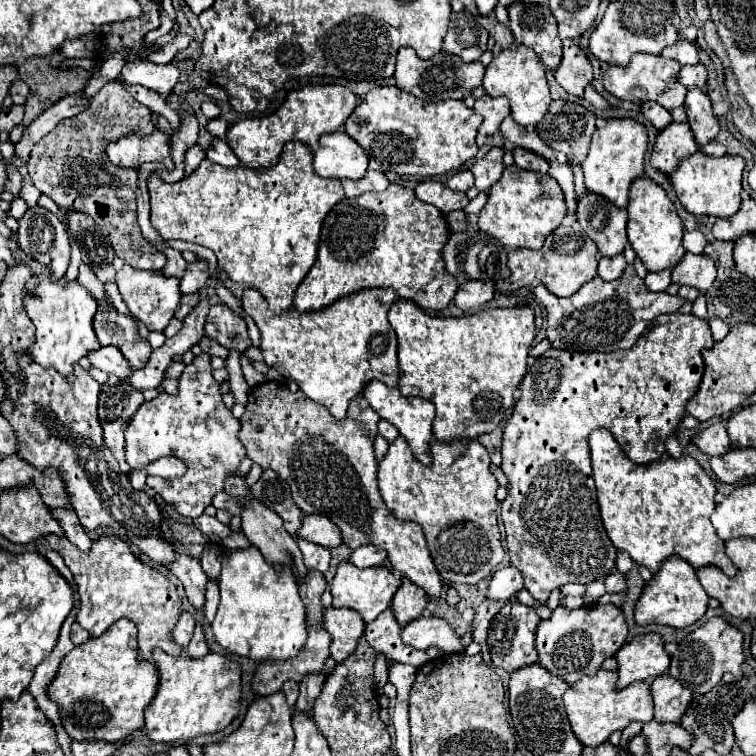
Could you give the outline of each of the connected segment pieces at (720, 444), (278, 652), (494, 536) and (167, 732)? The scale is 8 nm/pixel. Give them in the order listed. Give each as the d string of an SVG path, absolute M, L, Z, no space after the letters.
M722 422L708 424L704 430L700 430L692 440L706 456L722 456L730 450L726 426Z
M258 548L232 550L222 558L222 574L218 578L220 606L212 622L214 640L224 650L252 658L254 662L264 660L290 660L294 658L308 638L306 608L298 596L296 580L290 570L276 572L264 562Z
M398 438L396 442L392 442L378 470L380 494L388 510L394 514L394 518L416 522L422 526L436 570L446 584L478 584L480 580L494 574L500 562L504 560L504 548L500 542L500 530L496 520L498 482L490 472L490 456L478 440L452 442L452 444L434 442L430 446L430 452L434 458L432 466L424 466L414 458L404 438Z
M154 650L150 658L158 668L158 690L146 706L146 736L150 742L174 744L188 742L202 734L216 734L228 728L238 716L240 706L240 666L222 654L210 652L206 658L194 660L186 654L180 658L168 656L164 650Z

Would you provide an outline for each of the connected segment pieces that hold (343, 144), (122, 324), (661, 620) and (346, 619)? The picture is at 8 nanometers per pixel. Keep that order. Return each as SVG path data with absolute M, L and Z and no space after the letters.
M344 130L324 134L320 148L314 152L314 172L322 178L360 180L366 174L368 158L360 144Z
M96 300L98 302L98 310L94 314L92 326L96 332L96 338L102 346L116 346L124 358L130 362L132 370L144 368L152 348L146 340L142 340L138 336L138 322L132 316L124 316L120 314L112 300Z
M670 556L662 562L658 574L644 586L644 592L634 608L634 620L638 626L664 624L672 628L686 628L700 620L708 608L708 594L700 586L696 570L678 556Z
M326 608L324 626L332 634L330 656L336 660L336 664L340 664L356 650L356 644L364 634L364 620L360 614L356 614L356 610Z

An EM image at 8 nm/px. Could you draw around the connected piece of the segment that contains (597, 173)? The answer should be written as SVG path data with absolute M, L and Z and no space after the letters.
M608 120L608 124L594 132L590 152L582 164L582 172L586 178L588 192L596 192L598 196L614 202L618 208L626 208L628 190L636 178L644 176L644 154L648 146L646 128L634 120Z

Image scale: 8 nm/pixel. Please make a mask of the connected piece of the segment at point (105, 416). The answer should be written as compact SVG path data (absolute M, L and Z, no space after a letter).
M110 376L104 394L100 394L98 418L102 424L104 446L112 450L124 474L132 472L132 468L126 464L124 458L124 430L142 402L144 398L140 390L134 390L132 386L126 384L126 380L116 380L114 376Z

